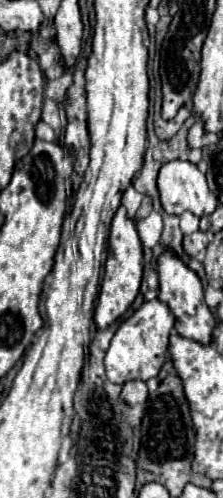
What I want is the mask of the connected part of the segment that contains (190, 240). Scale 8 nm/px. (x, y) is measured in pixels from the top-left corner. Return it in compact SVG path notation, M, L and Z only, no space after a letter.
M195 231L195 233L183 237L183 249L191 257L199 255L205 247L207 247L207 235L203 231Z

